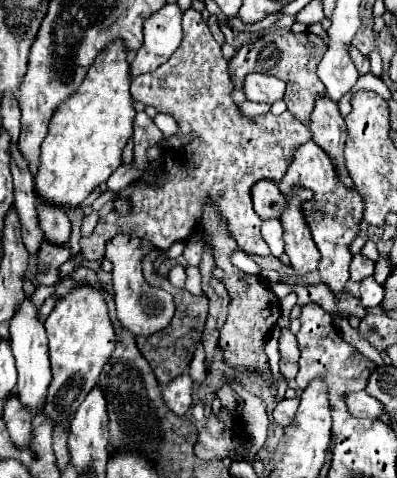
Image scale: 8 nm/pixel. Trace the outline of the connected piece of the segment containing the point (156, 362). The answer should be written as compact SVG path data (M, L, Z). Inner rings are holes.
M158 249L152 250L147 254L147 258L143 260L143 276L145 276L145 280L151 286L163 288L163 290L167 290L175 298L175 316L173 316L173 320L169 322L169 326L165 330L159 330L159 332L149 334L149 336L137 336L137 346L139 346L141 354L145 356L145 360L149 362L149 366L153 368L155 376L157 376L157 382L161 386L167 386L173 378L181 376L189 368L189 364L193 360L195 348L197 348L197 344L203 338L203 326L205 326L205 320L207 320L207 304L209 304L209 298L205 294L195 296L195 294L187 292L185 288L179 290L179 288L171 286L171 282L167 278L159 276L155 272L155 268L153 268L153 260L156 260L158 253Z

